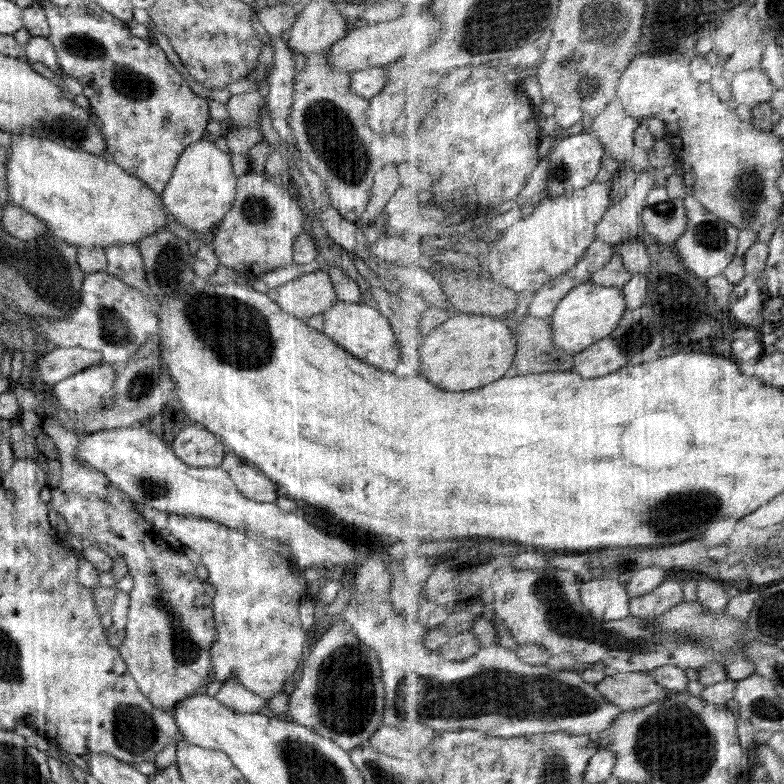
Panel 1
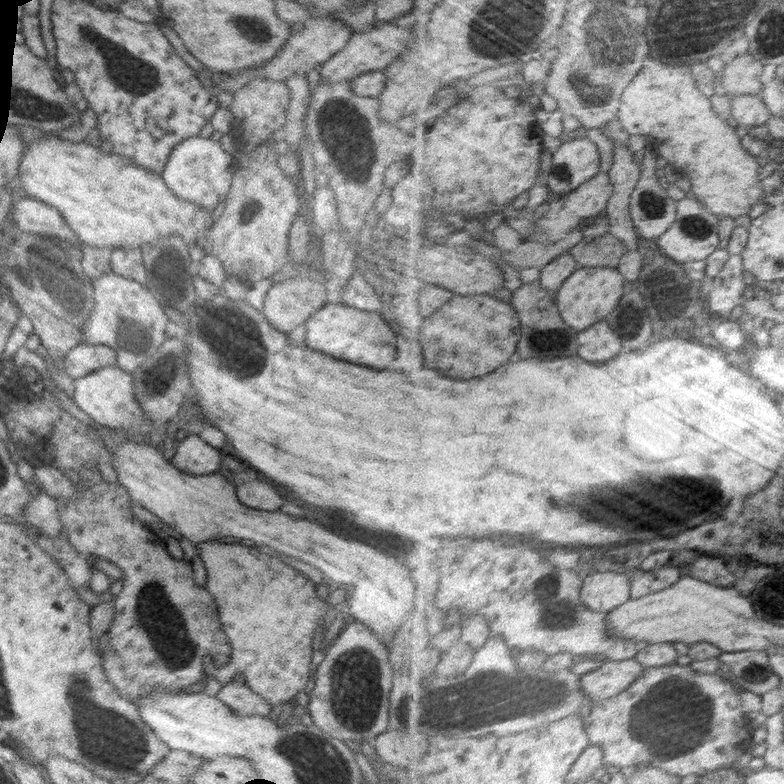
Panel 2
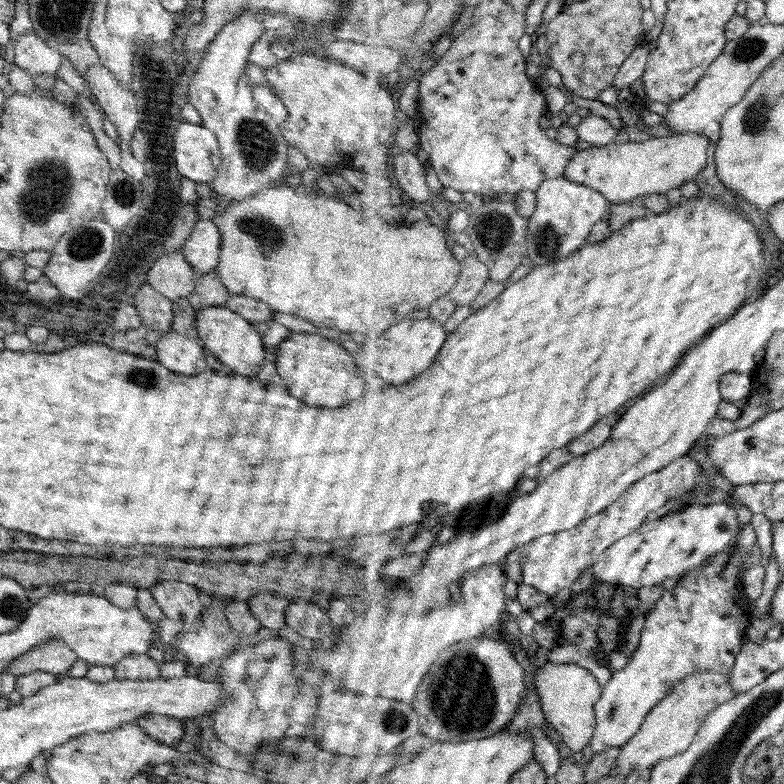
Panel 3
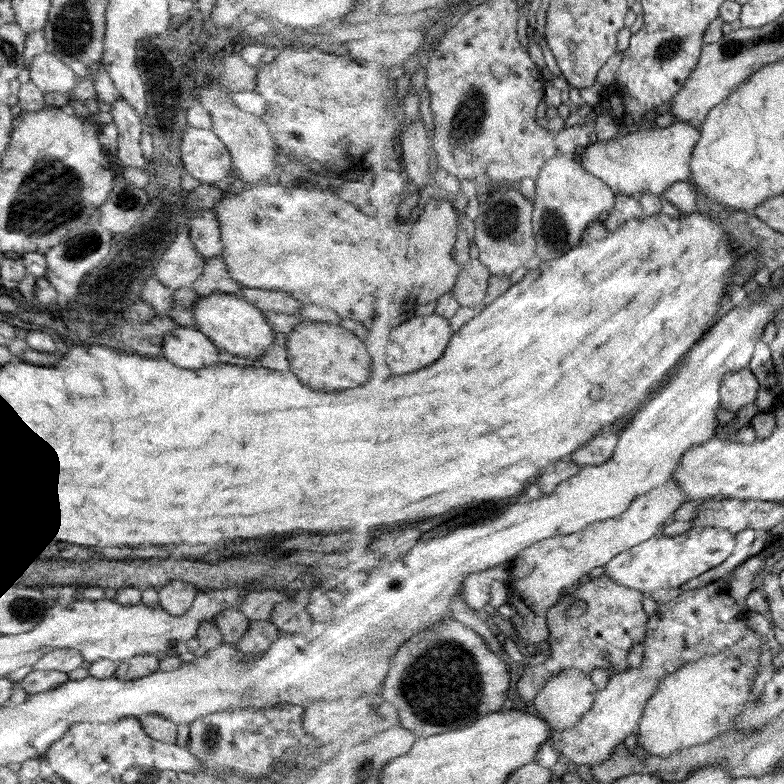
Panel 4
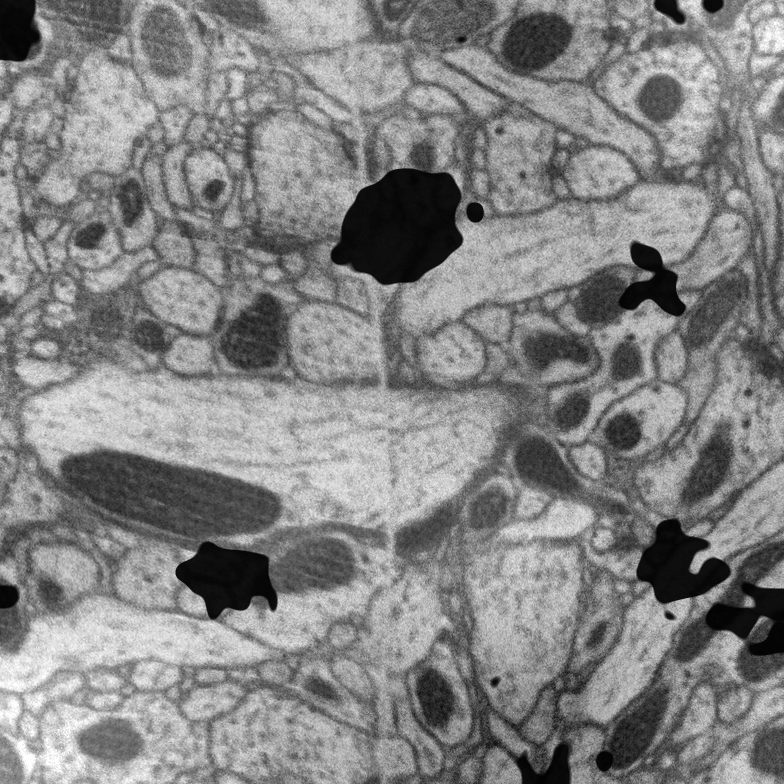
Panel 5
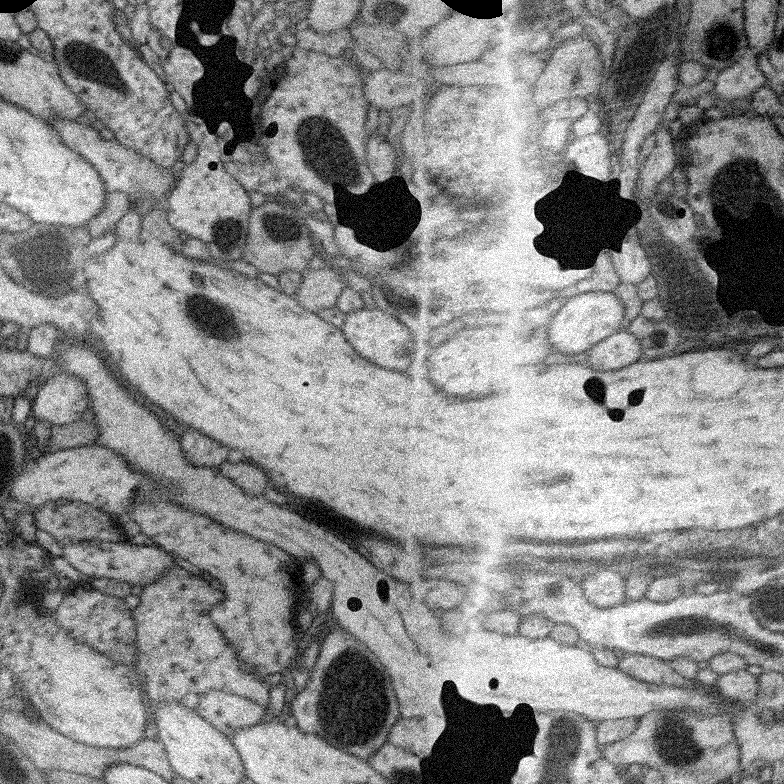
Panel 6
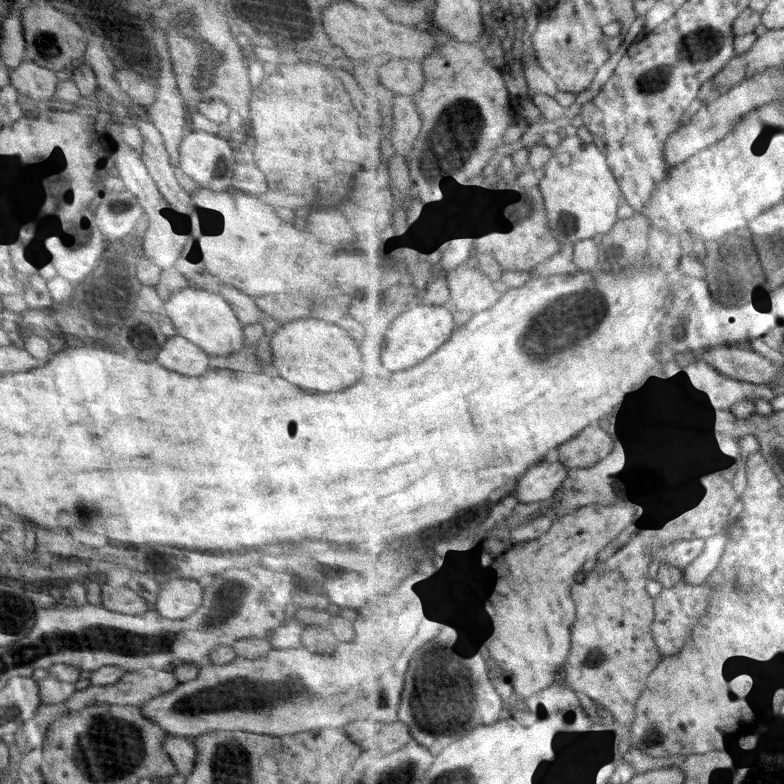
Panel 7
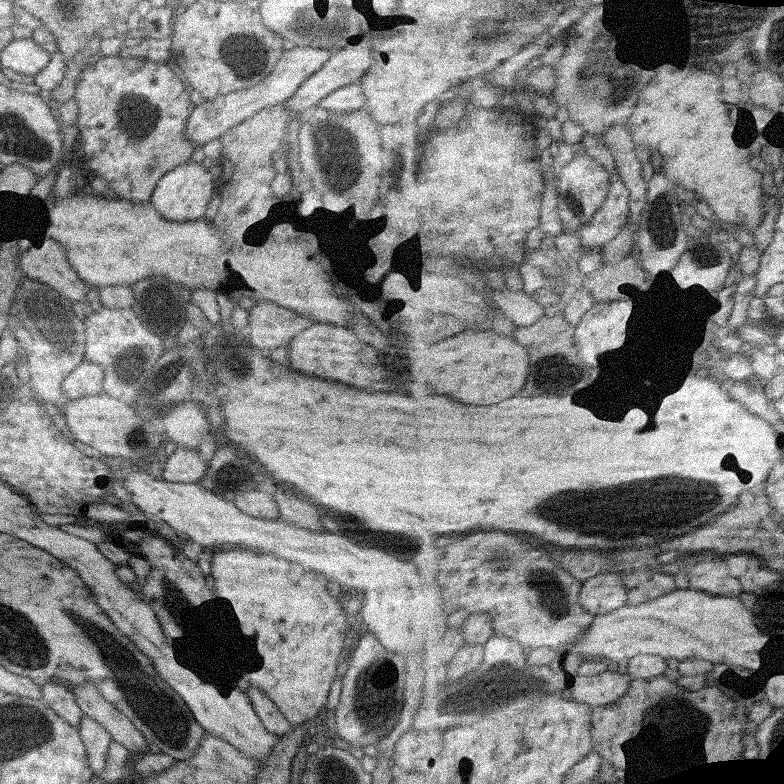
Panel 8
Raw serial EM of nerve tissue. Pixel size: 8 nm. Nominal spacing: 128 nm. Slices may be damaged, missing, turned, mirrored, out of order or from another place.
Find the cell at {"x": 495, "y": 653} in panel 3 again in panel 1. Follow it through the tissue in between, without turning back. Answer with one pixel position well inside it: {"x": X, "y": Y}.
{"x": 341, "y": 695}

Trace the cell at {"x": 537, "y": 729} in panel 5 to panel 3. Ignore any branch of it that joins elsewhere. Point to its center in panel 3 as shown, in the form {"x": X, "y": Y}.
{"x": 567, "y": 693}

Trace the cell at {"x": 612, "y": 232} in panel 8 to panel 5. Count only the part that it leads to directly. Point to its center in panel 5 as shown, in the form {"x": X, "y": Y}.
{"x": 175, "y": 194}

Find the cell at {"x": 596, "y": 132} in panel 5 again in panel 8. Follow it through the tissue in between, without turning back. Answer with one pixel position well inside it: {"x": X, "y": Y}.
{"x": 210, "y": 120}

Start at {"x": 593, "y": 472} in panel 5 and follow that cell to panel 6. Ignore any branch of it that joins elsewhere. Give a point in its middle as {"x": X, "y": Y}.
{"x": 202, "y": 451}

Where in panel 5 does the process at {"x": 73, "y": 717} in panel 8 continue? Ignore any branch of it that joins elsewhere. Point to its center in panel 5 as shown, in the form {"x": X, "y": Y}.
{"x": 734, "y": 703}

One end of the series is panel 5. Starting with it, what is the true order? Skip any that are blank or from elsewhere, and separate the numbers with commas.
5, 8, 2, 1, 7, 6, 4, 3

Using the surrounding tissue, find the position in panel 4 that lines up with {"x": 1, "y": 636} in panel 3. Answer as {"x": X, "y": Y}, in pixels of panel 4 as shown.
{"x": 11, "y": 634}

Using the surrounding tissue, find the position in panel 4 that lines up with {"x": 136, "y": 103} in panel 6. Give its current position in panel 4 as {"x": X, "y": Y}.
{"x": 634, "y": 84}

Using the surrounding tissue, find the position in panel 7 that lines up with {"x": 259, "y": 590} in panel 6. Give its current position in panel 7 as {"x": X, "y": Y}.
{"x": 534, "y": 589}

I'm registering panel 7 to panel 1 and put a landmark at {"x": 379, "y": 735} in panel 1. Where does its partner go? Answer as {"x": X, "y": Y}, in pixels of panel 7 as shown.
{"x": 404, "y": 735}

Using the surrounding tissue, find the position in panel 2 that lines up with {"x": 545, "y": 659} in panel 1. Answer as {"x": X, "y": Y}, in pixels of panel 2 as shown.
{"x": 542, "y": 655}

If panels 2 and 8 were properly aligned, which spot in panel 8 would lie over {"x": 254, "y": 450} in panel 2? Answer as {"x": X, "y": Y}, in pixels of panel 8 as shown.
{"x": 247, "y": 455}

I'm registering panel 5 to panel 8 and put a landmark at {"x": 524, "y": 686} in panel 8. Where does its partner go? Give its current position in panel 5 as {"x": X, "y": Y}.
{"x": 286, "y": 686}

